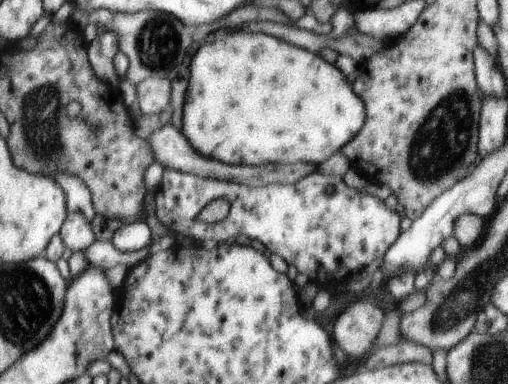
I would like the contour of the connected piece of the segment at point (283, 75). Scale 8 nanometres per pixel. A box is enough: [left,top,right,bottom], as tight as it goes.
[182,34,366,166]

